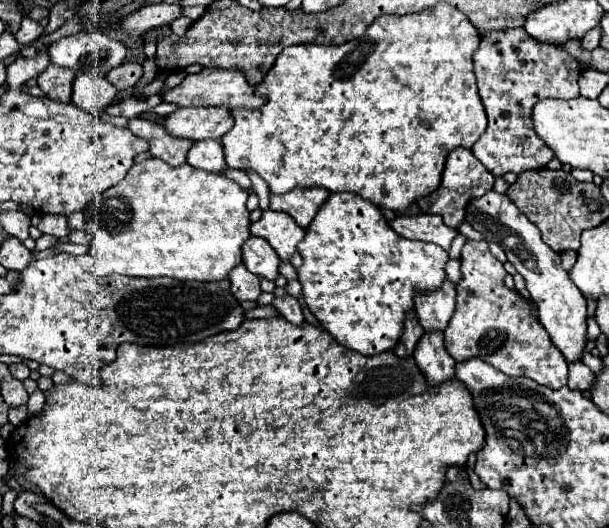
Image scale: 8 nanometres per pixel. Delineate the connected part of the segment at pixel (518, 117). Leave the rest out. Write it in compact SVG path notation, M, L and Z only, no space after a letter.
M504 28L504 30L492 30L482 36L482 42L478 50L474 52L474 72L478 78L478 92L482 98L482 104L486 108L488 116L488 128L480 136L480 140L472 146L474 156L494 174L504 176L506 172L522 174L524 170L540 170L546 168L546 164L554 158L552 150L536 136L532 128L532 108L542 98L576 98L578 96L578 76L580 66L574 58L568 58L560 48L538 42L530 34L526 34L524 28Z

